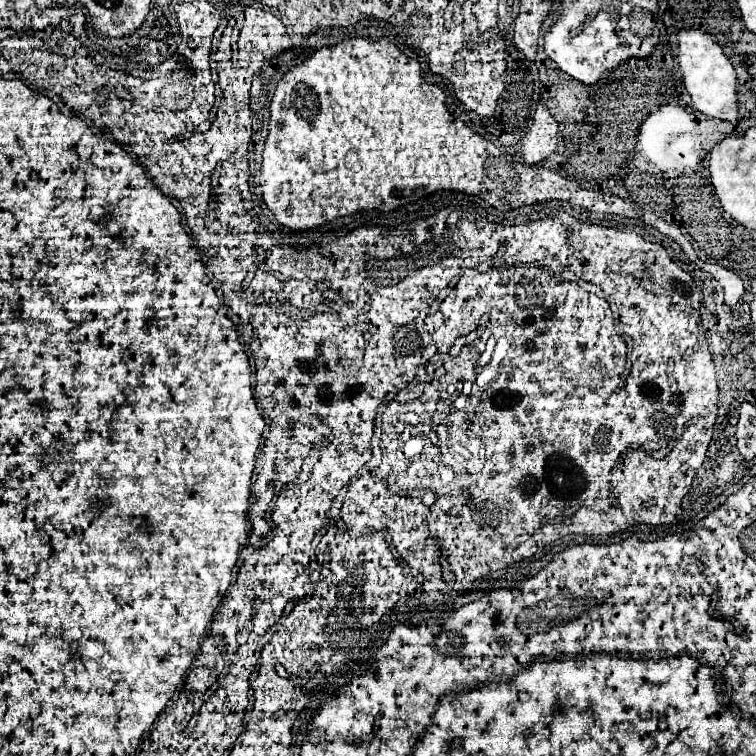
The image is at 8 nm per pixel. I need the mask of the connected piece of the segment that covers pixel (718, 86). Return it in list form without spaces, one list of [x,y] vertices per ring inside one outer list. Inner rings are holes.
[[[681,29],[677,33],[679,41],[679,71],[687,93],[691,95],[695,109],[725,121],[737,121],[737,77],[731,61],[725,57],[723,49],[699,29]]]

